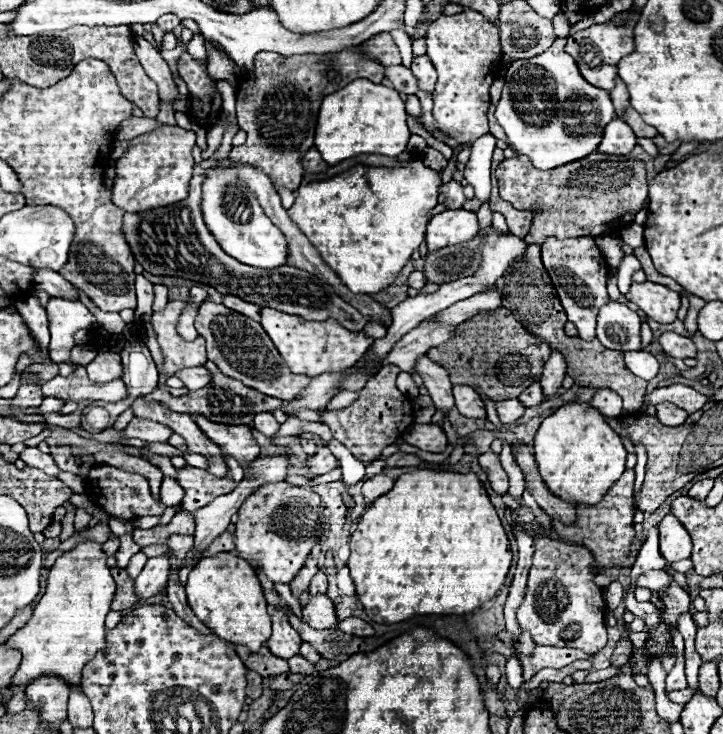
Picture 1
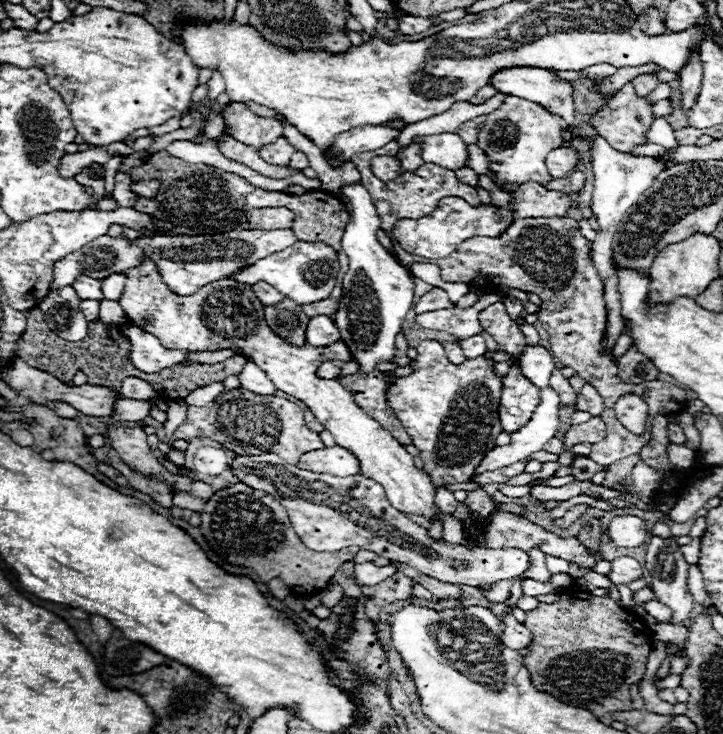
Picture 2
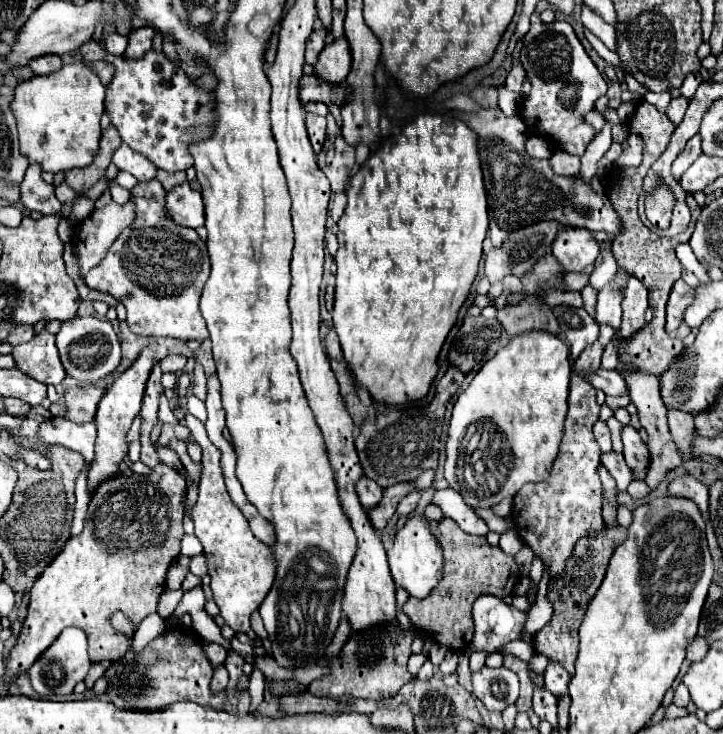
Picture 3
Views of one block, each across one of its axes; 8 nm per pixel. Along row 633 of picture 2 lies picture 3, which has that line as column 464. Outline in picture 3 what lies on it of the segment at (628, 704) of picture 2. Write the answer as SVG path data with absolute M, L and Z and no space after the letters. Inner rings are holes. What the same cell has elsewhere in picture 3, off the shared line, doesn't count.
M452 518L436 522L434 532L444 550L444 576L426 598L410 598L404 612L416 628L428 632L438 644L446 646L448 650L464 650L472 642L472 604L476 598L482 594L492 594L498 598L512 594L520 582L520 568L514 562L514 556L504 554L500 546L490 546L482 536L464 532Z

